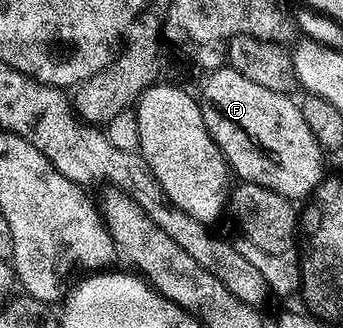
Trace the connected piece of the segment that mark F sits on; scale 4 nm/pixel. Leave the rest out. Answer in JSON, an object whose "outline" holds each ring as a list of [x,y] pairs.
{"outline":[[[217,66],[210,72],[199,91],[201,113],[232,175],[241,182],[267,186],[294,202],[312,196],[327,175],[326,153],[303,122],[300,103],[292,95],[258,86],[234,68]]]}

